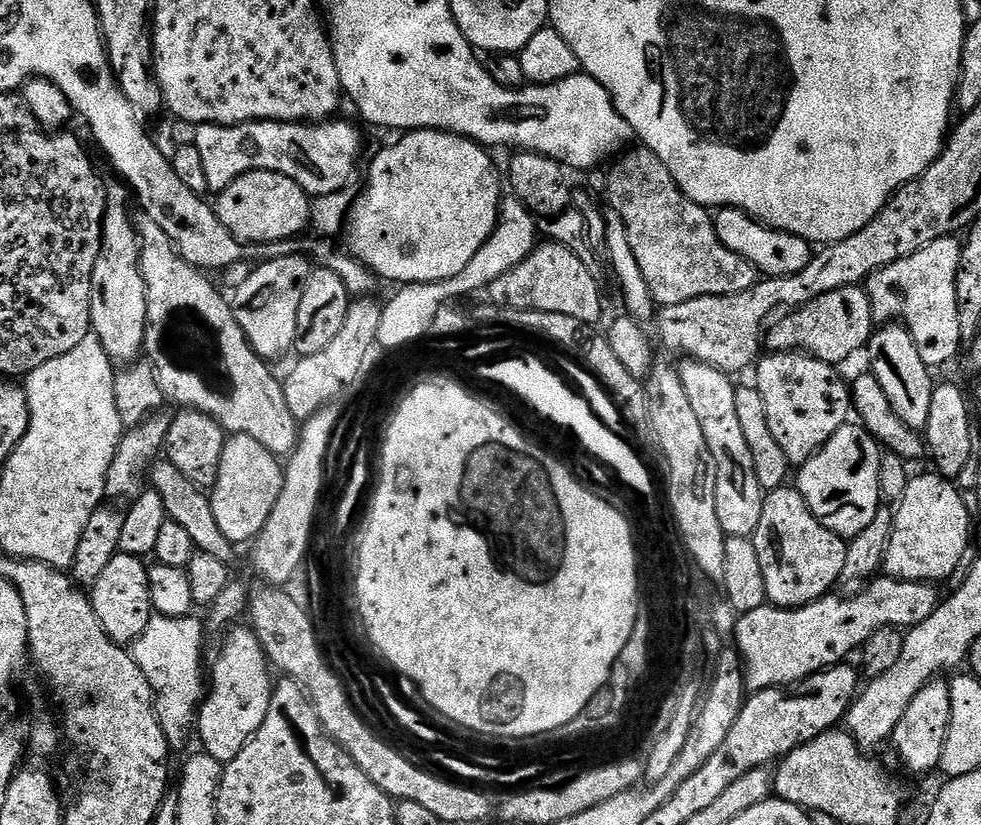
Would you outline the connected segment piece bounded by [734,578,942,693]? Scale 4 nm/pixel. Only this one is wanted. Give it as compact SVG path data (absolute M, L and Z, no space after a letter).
M873 578L859 589L853 600L843 600L837 594L829 594L812 604L801 608L778 608L765 606L758 610L750 610L737 615L735 651L740 653L740 663L744 670L744 687L749 693L761 692L767 688L783 688L796 684L813 676L815 672L823 672L825 668L833 668L835 664L845 663L848 655L864 647L870 636L883 628L899 628L907 630L926 622L930 614L940 604L941 593L936 593L931 583L915 584L909 580L891 578Z

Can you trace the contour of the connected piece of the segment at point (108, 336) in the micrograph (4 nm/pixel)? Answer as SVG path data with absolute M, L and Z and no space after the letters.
M120 182L115 183L109 183L106 188L108 212L104 215L102 242L100 243L100 249L92 271L92 289L90 290L91 335L98 338L98 342L102 344L102 350L112 360L113 365L127 366L139 361L144 352L148 307L146 306L146 286L140 273L139 249L137 246L138 228L134 220L132 224L132 216L128 213L127 206L124 205L124 192L126 196L125 185Z

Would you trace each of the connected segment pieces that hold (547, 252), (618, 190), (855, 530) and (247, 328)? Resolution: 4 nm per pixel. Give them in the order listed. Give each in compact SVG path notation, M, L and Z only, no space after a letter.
M564 242L537 243L522 262L490 282L486 289L487 299L499 308L566 314L589 326L595 325L600 316L600 284L583 266L581 253L571 252L567 246Z
M636 146L625 151L612 166L608 172L608 204L624 227L657 305L669 308L703 296L742 294L757 284L756 268L722 246L705 208L682 194L658 154Z
M859 422L844 424L826 442L826 446L804 464L799 465L800 477L794 481L795 487L802 494L806 506L834 534L851 538L862 534L870 522L874 522L876 512L882 506L878 470L882 449L869 432Z
M293 254L257 263L253 267L256 269L237 286L236 293L230 296L232 313L244 331L248 345L269 362L275 362L287 352L291 353L296 342L298 306L302 302L304 279L310 271L309 261L299 260L298 256Z

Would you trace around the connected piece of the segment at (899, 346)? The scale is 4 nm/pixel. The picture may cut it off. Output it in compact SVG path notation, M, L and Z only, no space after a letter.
M899 322L877 327L866 345L870 374L878 378L878 386L890 402L890 410L913 430L922 430L930 418L930 398L934 387L933 373L922 362L914 340L907 328Z

